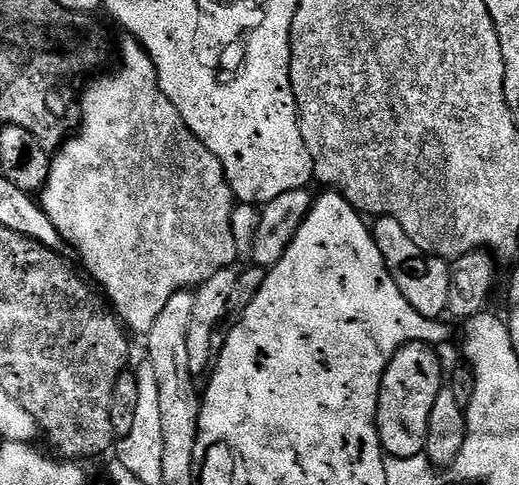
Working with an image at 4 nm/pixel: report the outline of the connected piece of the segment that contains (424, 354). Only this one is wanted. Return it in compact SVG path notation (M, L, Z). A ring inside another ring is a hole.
M426 342L406 344L384 370L378 395L378 437L386 456L412 458L426 451L428 418L436 406L436 394L444 387L442 364L433 350Z

